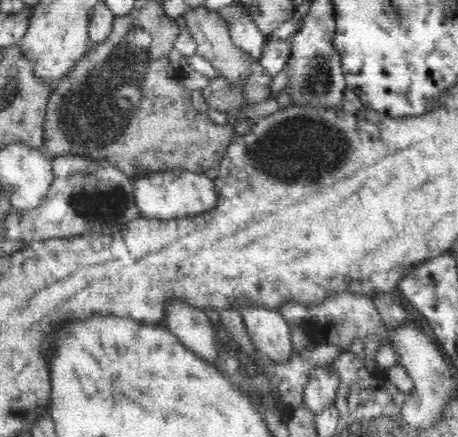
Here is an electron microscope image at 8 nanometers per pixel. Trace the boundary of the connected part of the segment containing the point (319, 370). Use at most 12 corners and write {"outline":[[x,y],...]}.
{"outline":[[329,366],[310,372],[303,404],[314,414],[335,401],[340,377]]}

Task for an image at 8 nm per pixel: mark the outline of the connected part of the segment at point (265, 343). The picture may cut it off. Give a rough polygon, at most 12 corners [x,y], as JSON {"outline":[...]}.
{"outline":[[248,305],[241,316],[266,363],[293,355],[290,327],[278,310]]}

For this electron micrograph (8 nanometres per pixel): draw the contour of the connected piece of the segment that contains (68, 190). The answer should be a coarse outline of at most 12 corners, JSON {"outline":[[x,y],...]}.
{"outline":[[51,159],[31,211],[10,207],[3,240],[120,232],[141,217],[136,180],[108,160]]}

